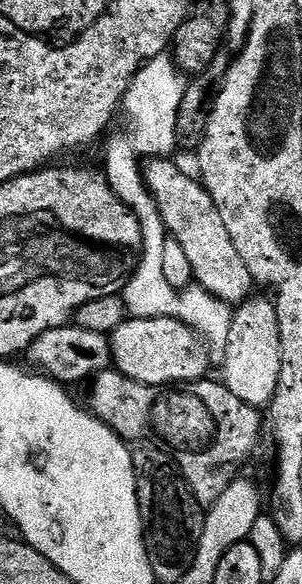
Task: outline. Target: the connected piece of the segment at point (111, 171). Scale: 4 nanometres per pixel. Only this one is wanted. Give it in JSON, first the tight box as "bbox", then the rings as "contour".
{"bbox":[103,56,234,356],"contour":[[[169,56],[152,58],[133,77],[123,103],[123,114],[126,114],[125,134],[117,134],[110,140],[103,173],[119,200],[123,200],[123,204],[132,210],[141,229],[145,231],[145,249],[141,252],[141,262],[123,291],[126,311],[134,318],[178,318],[201,335],[214,355],[221,356],[227,348],[227,332],[231,332],[234,307],[211,296],[202,286],[194,284],[185,290],[176,290],[167,284],[163,276],[163,244],[167,231],[159,216],[159,208],[145,184],[142,163],[137,163],[140,154],[142,159],[152,160],[172,155],[172,150],[178,149],[176,118],[183,103],[186,85],[186,75],[177,69],[177,63]]]}

